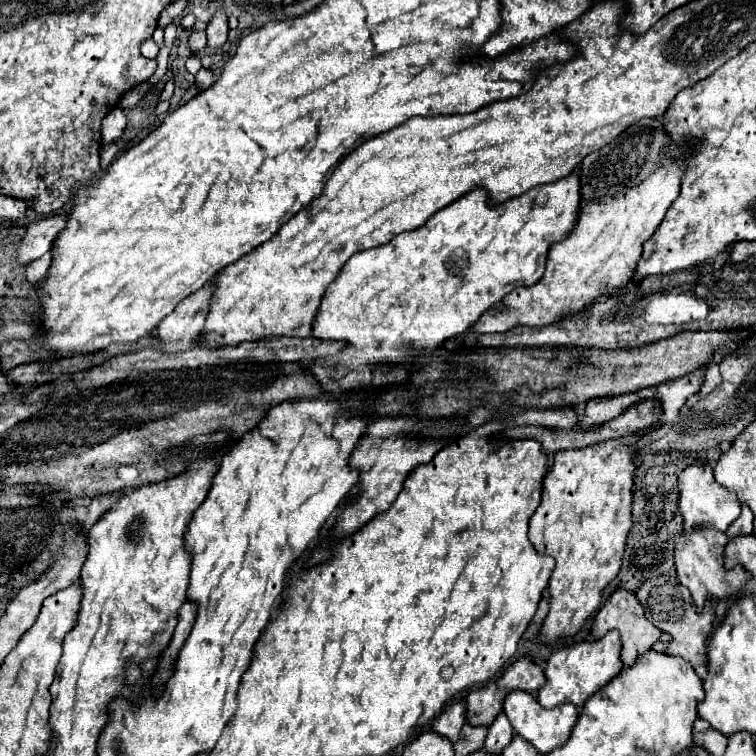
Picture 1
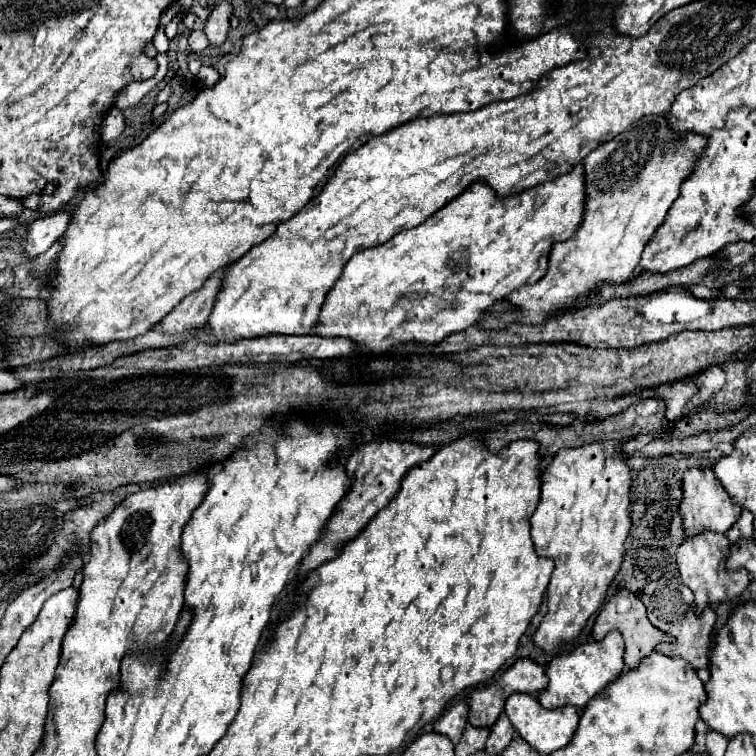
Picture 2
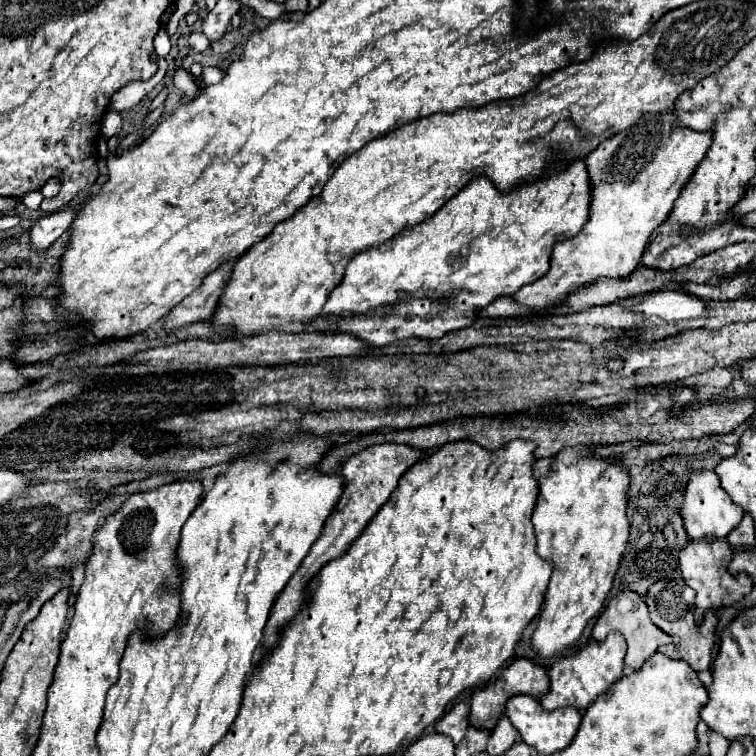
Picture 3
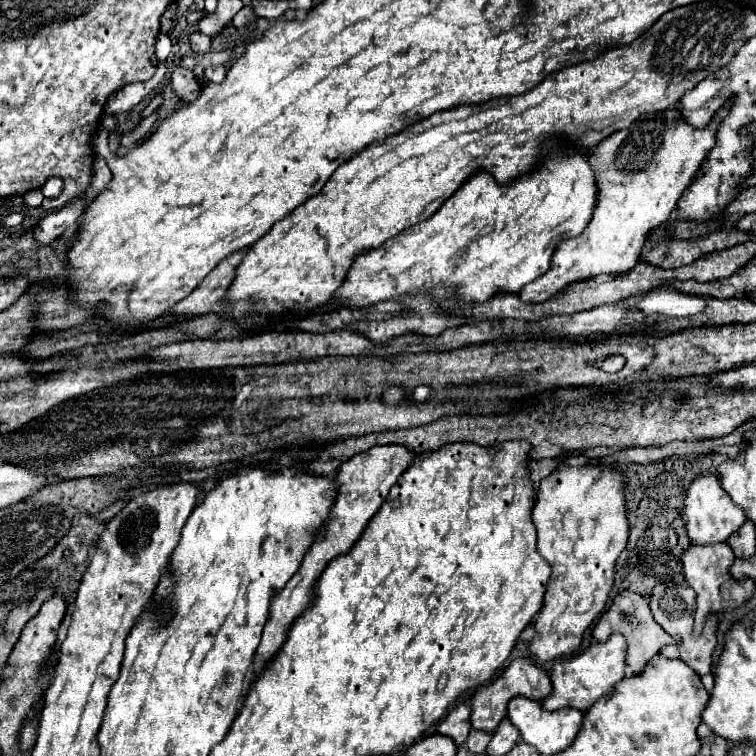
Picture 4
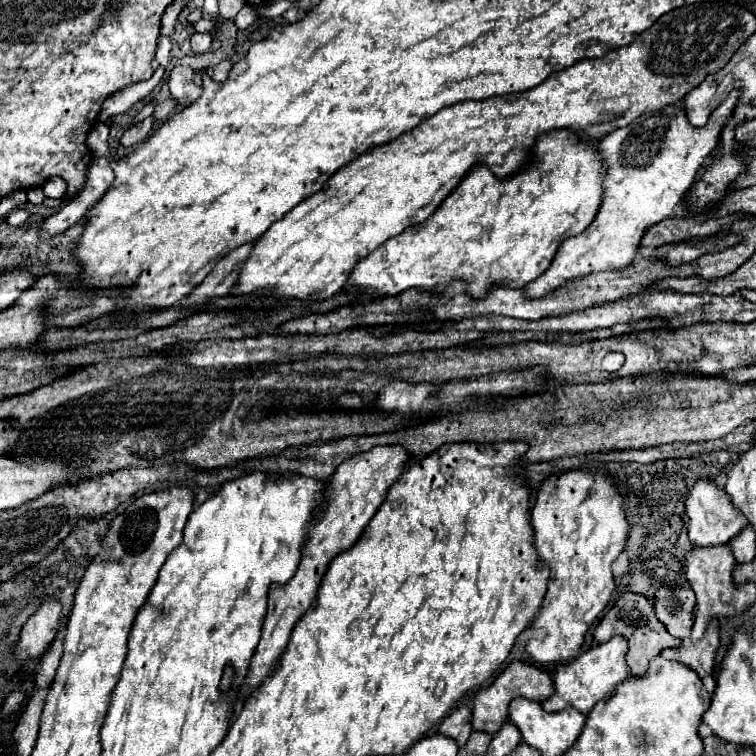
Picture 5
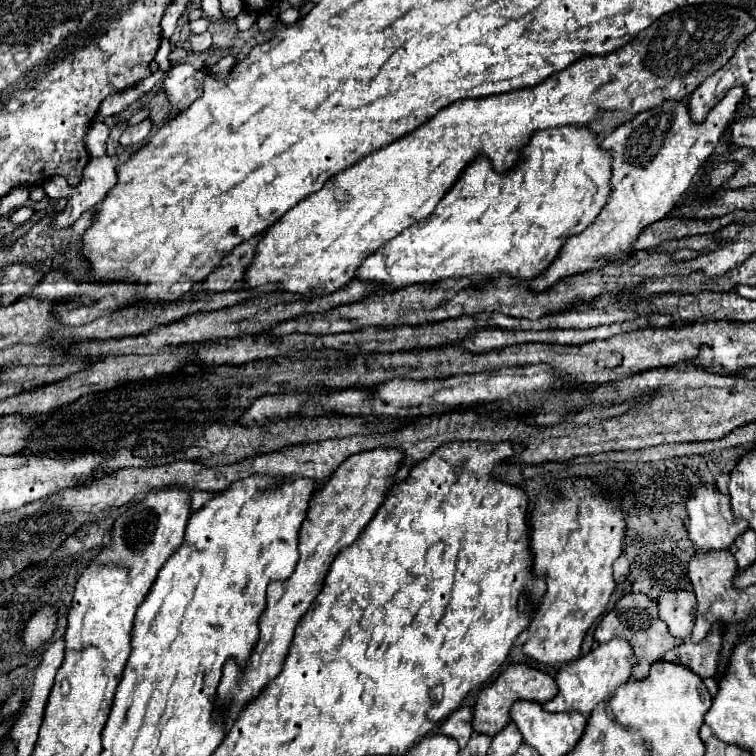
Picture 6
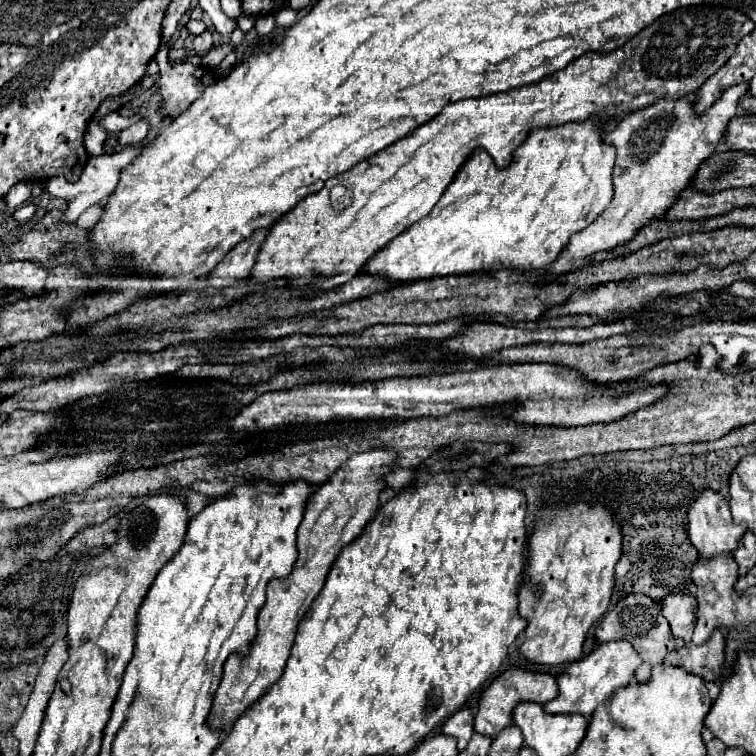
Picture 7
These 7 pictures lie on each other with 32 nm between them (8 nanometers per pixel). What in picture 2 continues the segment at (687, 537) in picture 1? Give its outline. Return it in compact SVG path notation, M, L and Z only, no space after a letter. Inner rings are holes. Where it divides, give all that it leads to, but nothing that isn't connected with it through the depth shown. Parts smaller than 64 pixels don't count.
M700 532L696 536L686 536L684 542L678 546L676 566L678 566L682 582L694 592L694 604L696 604L698 614L708 604L736 600L750 584L750 576L748 576L748 572L744 572L744 568L726 570L728 548L730 548L730 542L728 542L726 534L718 534L718 532Z

